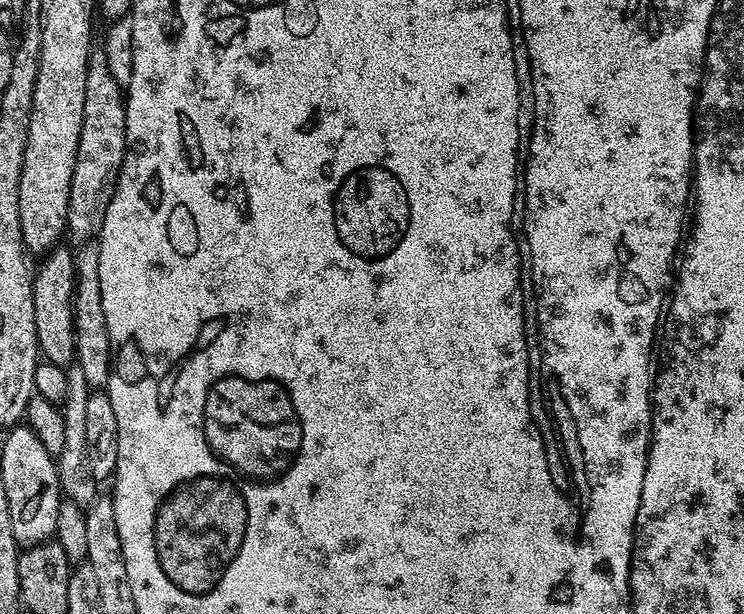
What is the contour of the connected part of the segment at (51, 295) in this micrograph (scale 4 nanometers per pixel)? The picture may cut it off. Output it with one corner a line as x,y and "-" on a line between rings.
57,246
43,257
40,269
35,269
32,278
32,297
34,298
34,326
36,327
36,346
39,355
49,364
57,364
67,369
76,359
76,335
72,321
72,295
76,291
76,262
73,249

